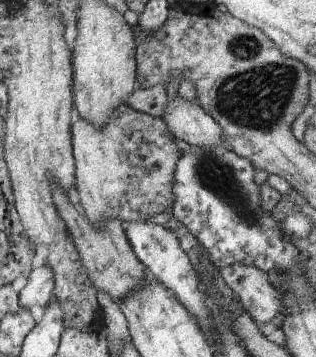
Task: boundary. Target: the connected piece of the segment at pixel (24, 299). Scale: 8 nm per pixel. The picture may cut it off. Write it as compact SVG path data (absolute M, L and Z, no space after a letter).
M45 265L36 267L28 278L26 287L18 295L20 307L31 310L31 307L47 308L52 301L54 290L54 276L51 268Z

